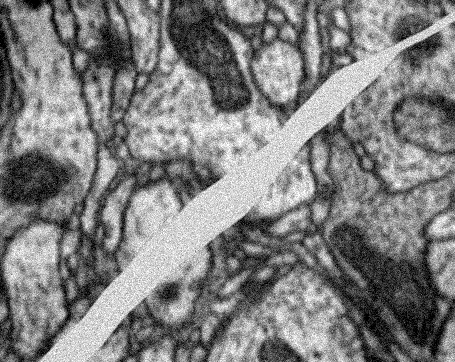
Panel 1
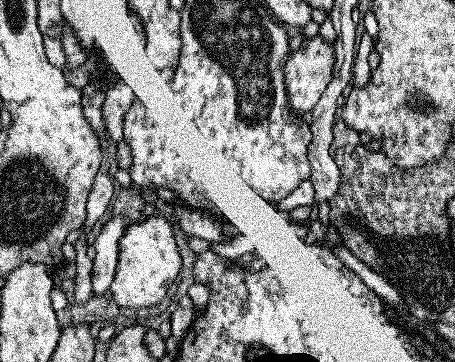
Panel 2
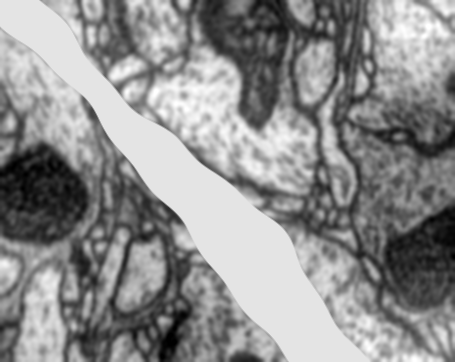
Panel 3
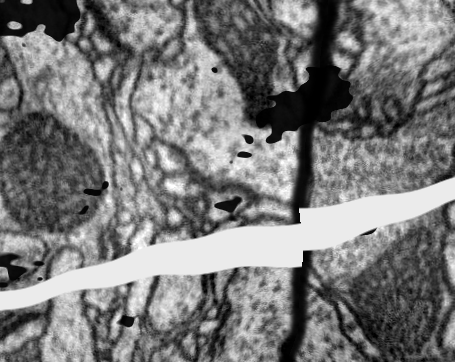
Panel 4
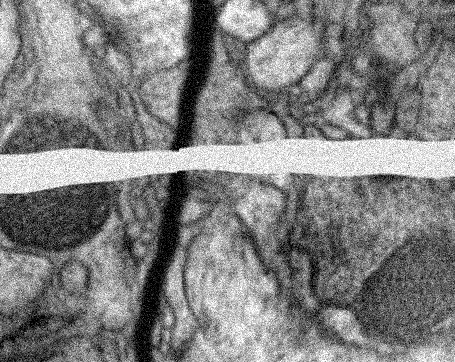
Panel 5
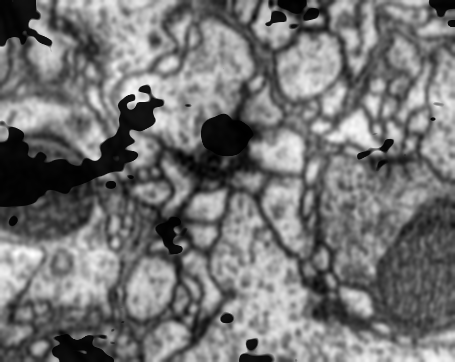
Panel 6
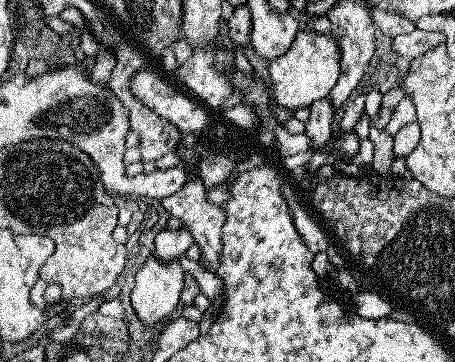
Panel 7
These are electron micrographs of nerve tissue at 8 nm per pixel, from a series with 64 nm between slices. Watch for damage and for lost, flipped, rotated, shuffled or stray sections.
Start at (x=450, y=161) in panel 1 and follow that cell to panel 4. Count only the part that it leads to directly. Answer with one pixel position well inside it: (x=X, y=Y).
(x=413, y=26)

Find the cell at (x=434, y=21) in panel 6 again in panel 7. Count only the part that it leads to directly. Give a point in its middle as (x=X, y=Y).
(x=415, y=45)

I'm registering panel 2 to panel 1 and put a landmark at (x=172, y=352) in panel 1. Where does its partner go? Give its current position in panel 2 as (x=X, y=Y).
(x=139, y=343)

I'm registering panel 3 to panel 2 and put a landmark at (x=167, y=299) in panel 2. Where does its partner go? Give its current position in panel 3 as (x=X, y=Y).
(x=156, y=303)

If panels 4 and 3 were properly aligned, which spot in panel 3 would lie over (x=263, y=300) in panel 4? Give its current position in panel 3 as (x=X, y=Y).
(x=217, y=311)

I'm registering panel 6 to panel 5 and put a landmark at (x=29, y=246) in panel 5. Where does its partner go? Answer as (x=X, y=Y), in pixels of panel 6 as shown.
(x=21, y=236)

